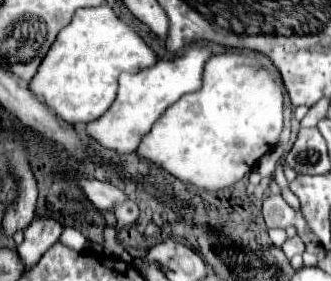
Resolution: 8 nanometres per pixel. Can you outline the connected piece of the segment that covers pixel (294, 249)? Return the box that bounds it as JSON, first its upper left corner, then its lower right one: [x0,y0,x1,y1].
[282,236,305,259]

